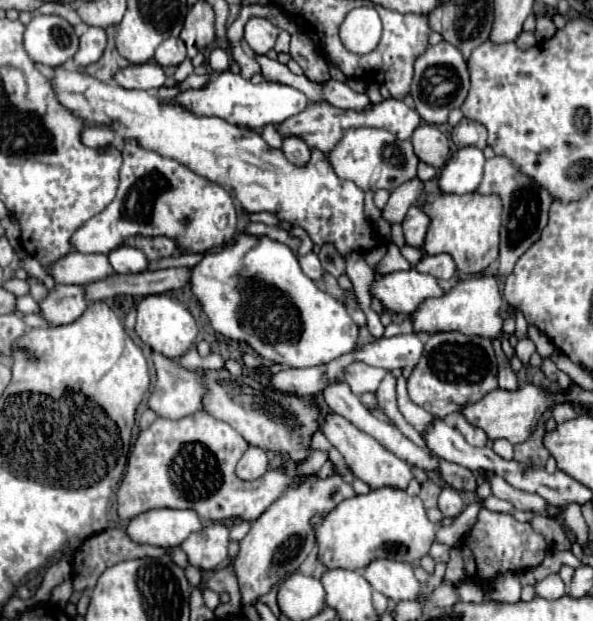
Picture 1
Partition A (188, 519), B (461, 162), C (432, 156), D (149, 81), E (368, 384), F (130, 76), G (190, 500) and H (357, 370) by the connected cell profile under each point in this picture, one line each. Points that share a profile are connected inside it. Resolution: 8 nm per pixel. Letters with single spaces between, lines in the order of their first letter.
A
B
C
D F
E H
G

